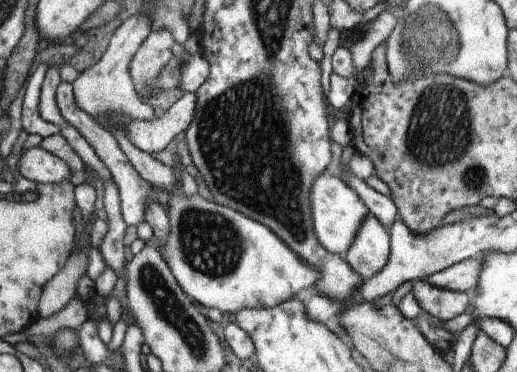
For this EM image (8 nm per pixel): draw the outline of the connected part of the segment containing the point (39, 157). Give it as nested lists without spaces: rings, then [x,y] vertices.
[[[39,146],[22,151],[17,169],[25,179],[39,185],[71,179],[71,169],[67,167],[67,163]]]

